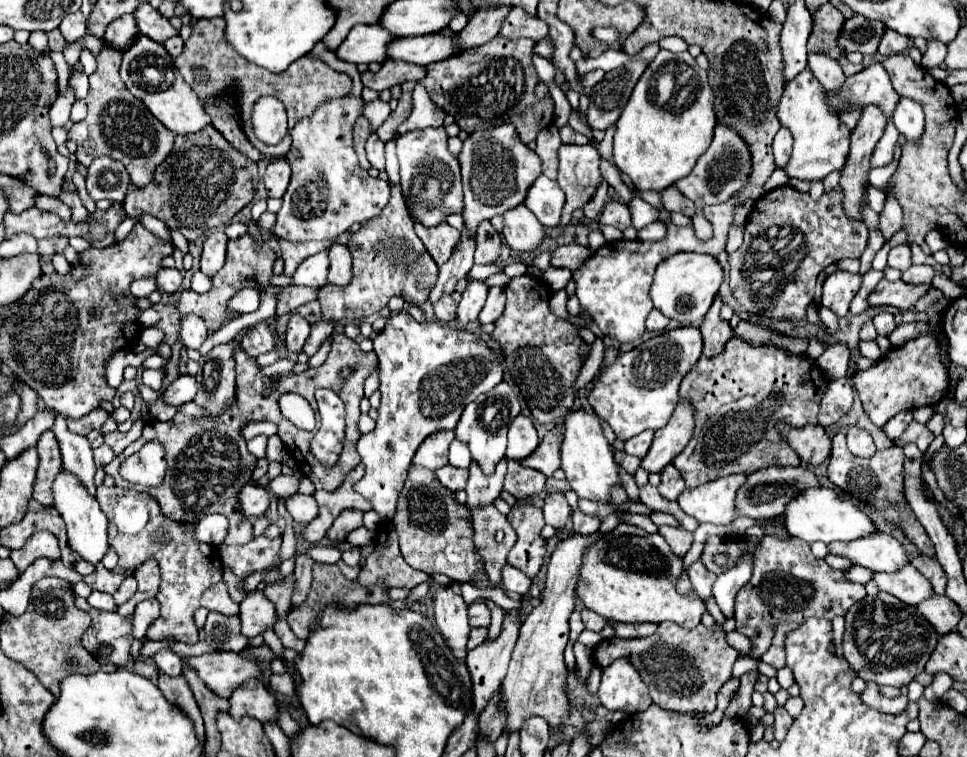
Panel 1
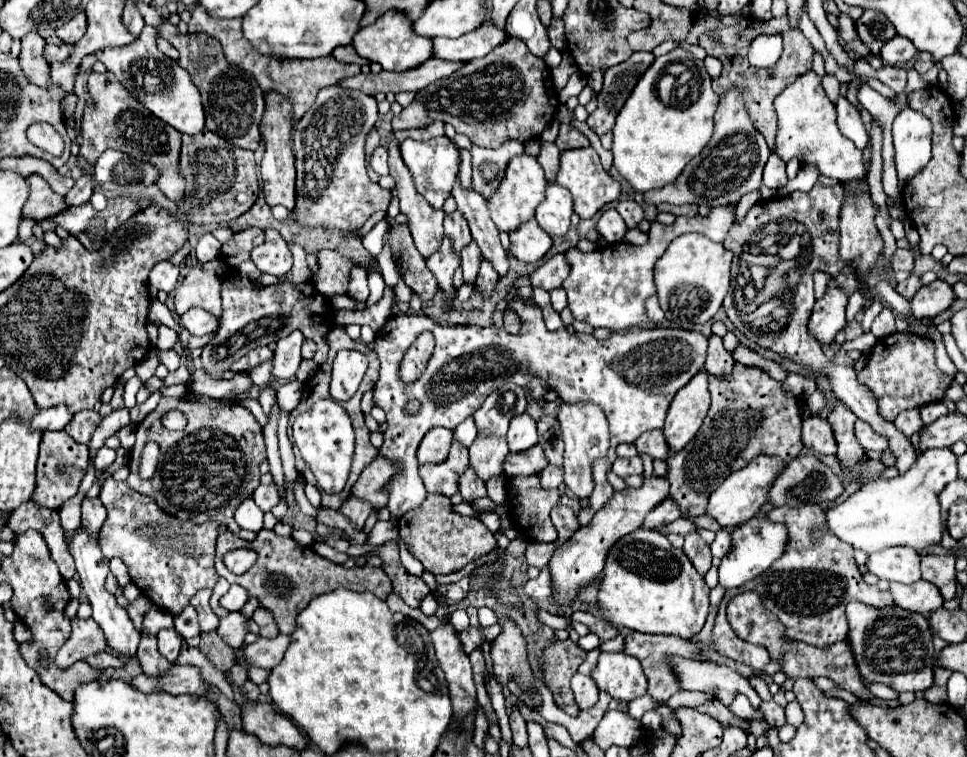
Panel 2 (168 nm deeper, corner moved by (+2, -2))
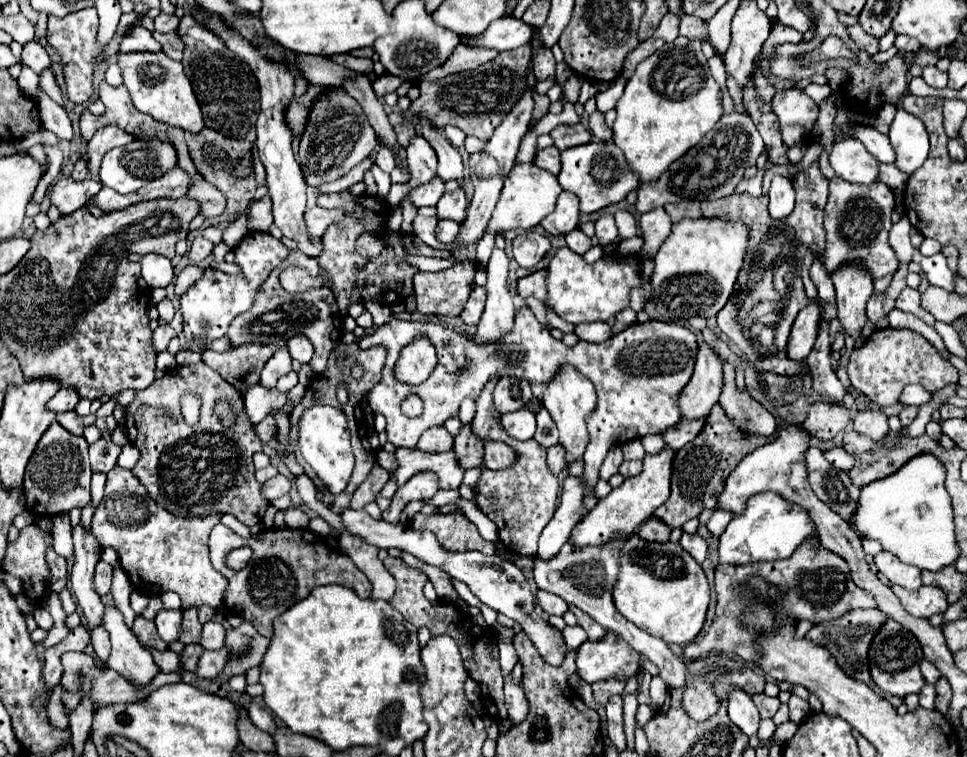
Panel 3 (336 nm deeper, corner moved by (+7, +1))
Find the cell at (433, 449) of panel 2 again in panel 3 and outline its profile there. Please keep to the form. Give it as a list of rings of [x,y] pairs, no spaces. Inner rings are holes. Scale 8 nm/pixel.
[[[435,426],[423,432],[417,448],[423,452],[447,452],[453,448],[453,436],[443,426]]]

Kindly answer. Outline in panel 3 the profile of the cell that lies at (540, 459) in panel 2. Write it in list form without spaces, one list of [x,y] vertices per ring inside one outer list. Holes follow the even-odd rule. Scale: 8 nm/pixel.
[[[487,440],[485,442],[485,454],[483,454],[483,464],[491,470],[503,470],[513,466],[515,462],[515,450],[511,450],[507,444],[503,442],[493,442]]]

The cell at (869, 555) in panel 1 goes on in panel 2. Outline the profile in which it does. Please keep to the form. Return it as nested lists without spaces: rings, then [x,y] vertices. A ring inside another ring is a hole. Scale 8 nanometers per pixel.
[[[888,547],[872,553],[866,561],[866,567],[878,579],[886,581],[914,583],[920,579],[920,557],[910,547]]]

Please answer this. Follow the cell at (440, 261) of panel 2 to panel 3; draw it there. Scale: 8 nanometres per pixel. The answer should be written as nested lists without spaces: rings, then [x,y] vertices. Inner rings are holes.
[[[439,220],[437,224],[437,238],[445,244],[455,242],[455,236],[459,234],[459,224],[455,224],[453,220]]]

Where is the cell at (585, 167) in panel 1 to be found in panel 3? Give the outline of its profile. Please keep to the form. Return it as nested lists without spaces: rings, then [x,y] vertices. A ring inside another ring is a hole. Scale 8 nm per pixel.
[[[589,142],[583,146],[567,148],[561,152],[561,164],[563,168],[557,176],[559,184],[563,186],[563,190],[569,190],[579,196],[581,214],[593,214],[605,206],[619,204],[627,198],[631,190],[639,186],[639,176],[635,176],[627,168],[623,152],[619,152],[619,148],[615,148],[613,142]]]

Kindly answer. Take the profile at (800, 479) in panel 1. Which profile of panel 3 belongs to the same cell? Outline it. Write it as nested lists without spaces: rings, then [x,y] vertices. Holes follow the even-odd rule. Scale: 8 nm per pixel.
[[[809,448],[805,458],[807,458],[809,482],[819,500],[823,500],[833,512],[837,512],[839,516],[843,516],[845,522],[851,524],[851,516],[855,514],[859,500],[859,488],[851,484],[845,472],[831,468],[831,464],[827,464],[819,448]]]

